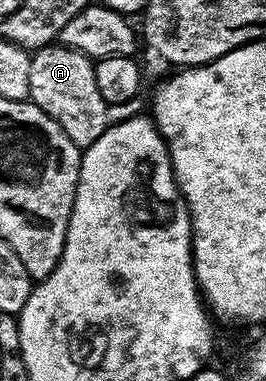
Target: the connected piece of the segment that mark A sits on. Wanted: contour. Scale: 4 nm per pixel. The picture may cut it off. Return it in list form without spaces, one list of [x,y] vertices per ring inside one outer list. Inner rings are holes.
[[[61,42],[37,49],[30,58],[29,99],[62,127],[64,134],[68,134],[68,138],[79,150],[92,146],[92,142],[96,142],[96,138],[100,138],[100,134],[104,134],[108,127],[108,106],[104,98],[100,98],[94,66],[95,61],[89,56],[80,54]]]

